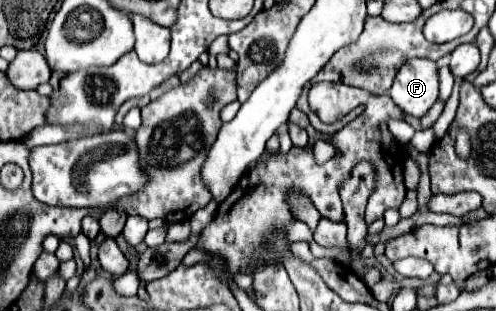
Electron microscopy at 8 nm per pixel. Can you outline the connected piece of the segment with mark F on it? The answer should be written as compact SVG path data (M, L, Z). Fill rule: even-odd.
M409 59L399 69L389 97L403 113L423 117L439 97L437 63L429 59Z

